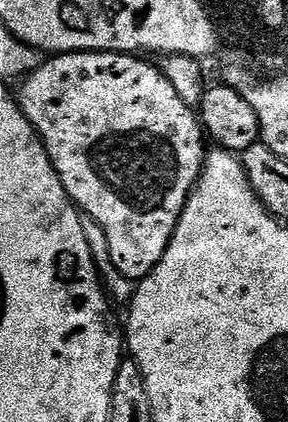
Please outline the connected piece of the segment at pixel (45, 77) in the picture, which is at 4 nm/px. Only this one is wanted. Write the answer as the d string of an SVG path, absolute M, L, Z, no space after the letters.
M89 50L79 54L55 54L47 57L42 65L37 66L31 74L27 74L25 78L21 79L19 86L22 87L16 90L18 107L38 131L38 137L42 139L42 146L48 152L48 156L74 205L85 217L96 220L96 224L100 224L100 228L104 228L104 236L108 236L108 249L112 251L112 264L116 264L122 277L131 280L146 278L164 256L164 252L176 232L176 224L184 212L186 202L190 199L195 184L202 176L202 165L206 162L208 153L208 142L204 137L202 124L195 107L184 104L184 100L180 100L180 92L176 92L176 88L172 88L172 84L155 63L153 66L152 63L141 62L140 59L141 57L132 54L109 54L99 50Z

